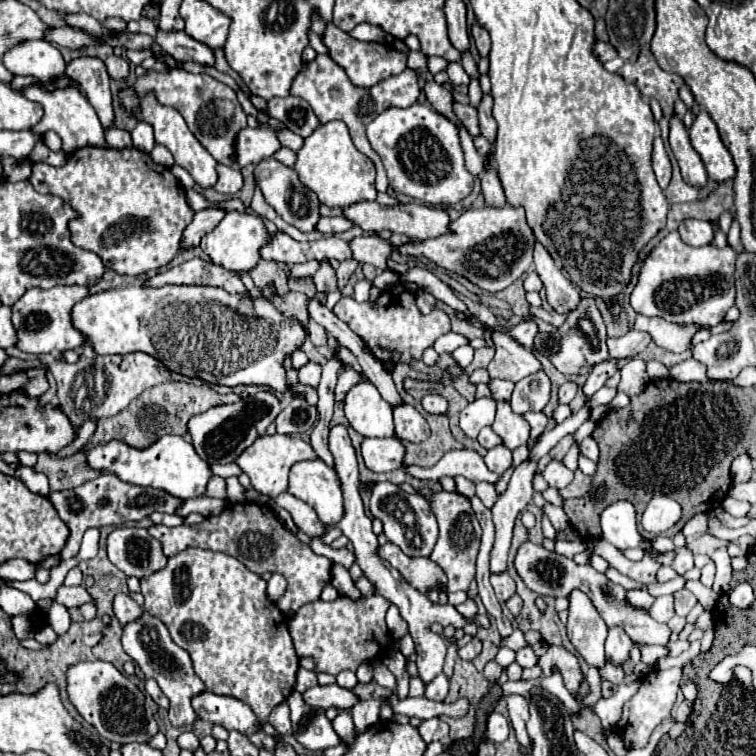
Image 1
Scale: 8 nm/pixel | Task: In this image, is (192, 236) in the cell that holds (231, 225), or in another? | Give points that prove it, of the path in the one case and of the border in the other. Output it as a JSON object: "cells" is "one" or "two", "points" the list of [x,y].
{"cells":"two","points":[[199,246],[202,238],[208,232],[214,230],[223,220],[223,217],[226,217],[227,211]]}

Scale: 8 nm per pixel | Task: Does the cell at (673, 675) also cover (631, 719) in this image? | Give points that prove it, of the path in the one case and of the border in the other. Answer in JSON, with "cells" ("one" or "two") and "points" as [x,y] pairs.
{"cells":"one","points":[[659,702]]}

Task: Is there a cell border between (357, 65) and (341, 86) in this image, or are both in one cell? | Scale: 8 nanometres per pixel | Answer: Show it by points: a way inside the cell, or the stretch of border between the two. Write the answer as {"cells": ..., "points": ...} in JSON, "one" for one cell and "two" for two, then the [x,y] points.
{"cells":"two","points":[[329,55],[336,64],[344,68],[352,84],[364,88],[374,87],[378,82],[392,76],[397,76],[407,68]]}

